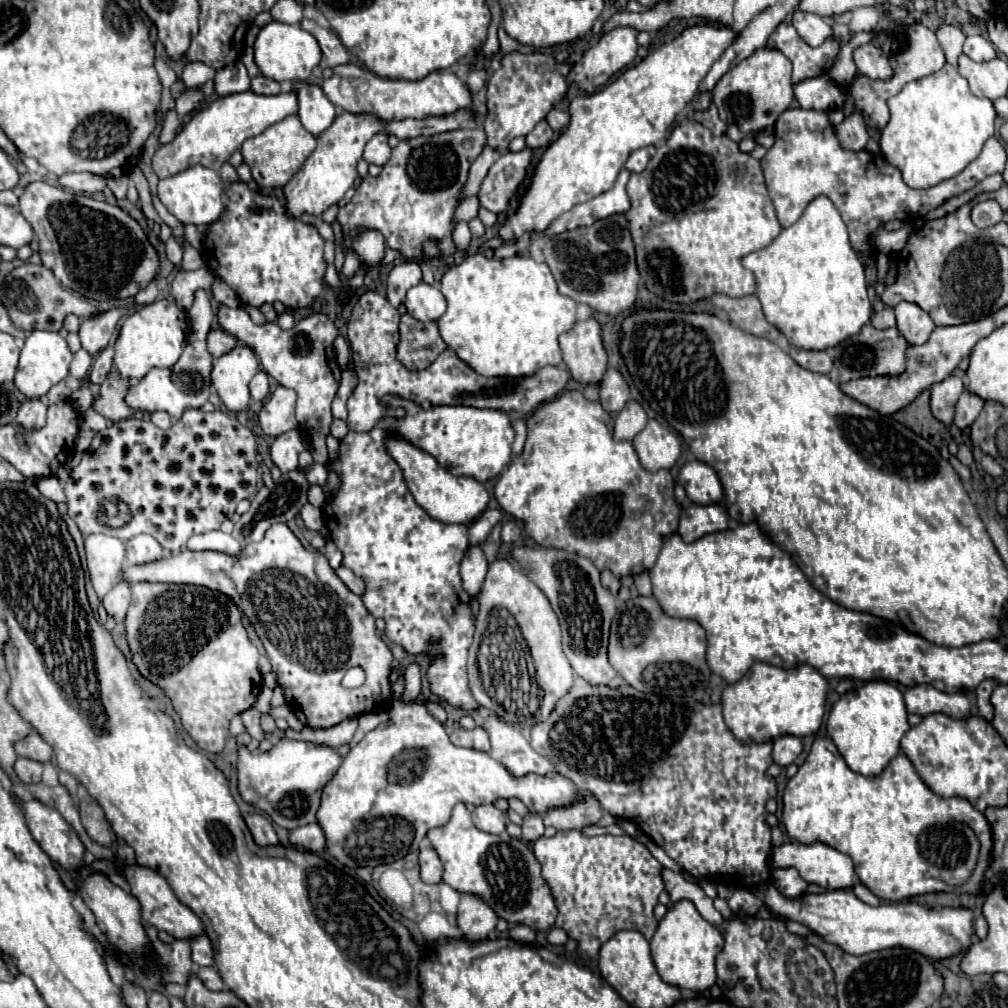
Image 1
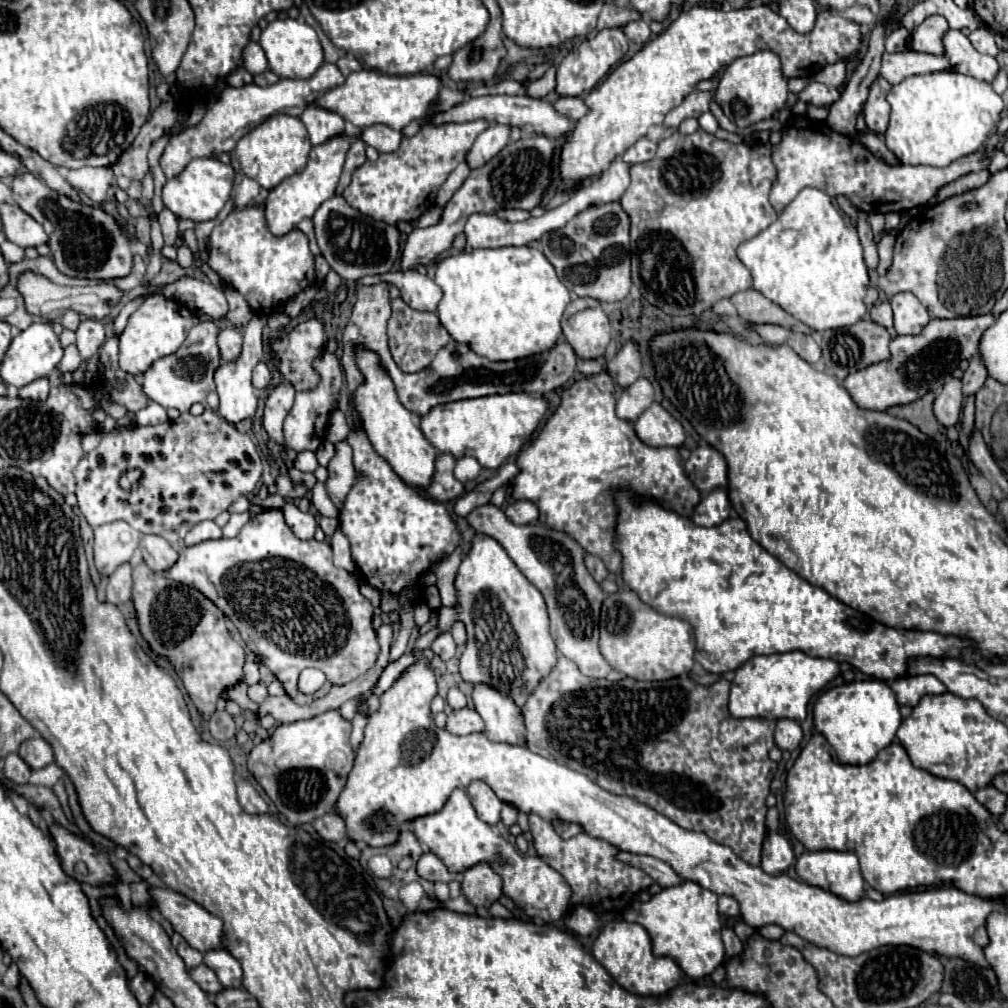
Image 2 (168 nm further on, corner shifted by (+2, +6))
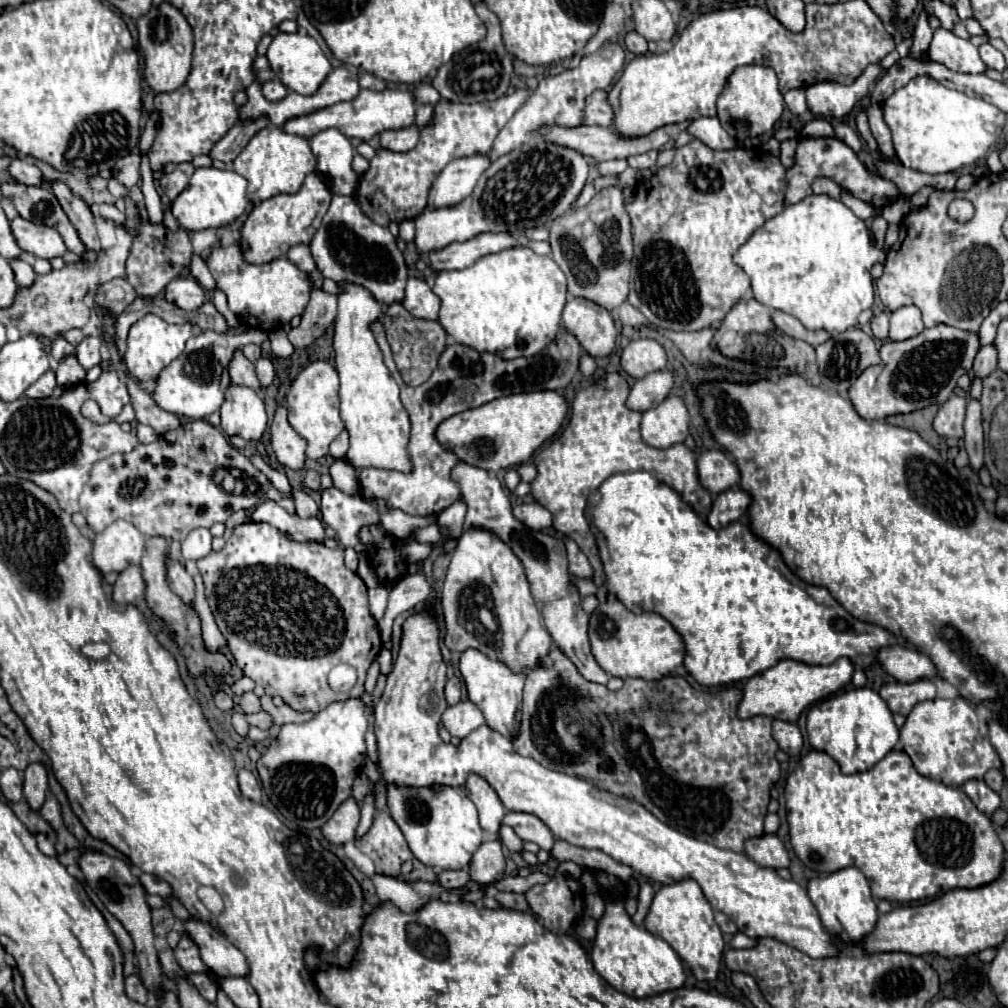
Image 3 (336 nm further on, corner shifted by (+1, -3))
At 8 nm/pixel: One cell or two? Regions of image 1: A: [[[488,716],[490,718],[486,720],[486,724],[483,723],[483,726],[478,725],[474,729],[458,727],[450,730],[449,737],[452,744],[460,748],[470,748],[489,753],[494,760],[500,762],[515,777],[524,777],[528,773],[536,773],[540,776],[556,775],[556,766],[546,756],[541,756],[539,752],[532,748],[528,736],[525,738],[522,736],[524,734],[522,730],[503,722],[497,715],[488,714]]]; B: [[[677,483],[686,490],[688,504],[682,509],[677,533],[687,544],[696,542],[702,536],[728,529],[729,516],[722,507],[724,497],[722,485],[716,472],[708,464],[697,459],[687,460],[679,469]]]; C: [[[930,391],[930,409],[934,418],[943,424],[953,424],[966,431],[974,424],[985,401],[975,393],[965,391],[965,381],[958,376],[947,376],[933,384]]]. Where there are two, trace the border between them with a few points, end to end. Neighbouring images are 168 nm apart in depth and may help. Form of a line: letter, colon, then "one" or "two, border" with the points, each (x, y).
A: two, border (483, 725), (490, 742), (489, 753)
B: two, border (688, 502), (701, 505), (721, 503)
C: two, border (965, 391), (957, 398), (953, 409), (953, 423)

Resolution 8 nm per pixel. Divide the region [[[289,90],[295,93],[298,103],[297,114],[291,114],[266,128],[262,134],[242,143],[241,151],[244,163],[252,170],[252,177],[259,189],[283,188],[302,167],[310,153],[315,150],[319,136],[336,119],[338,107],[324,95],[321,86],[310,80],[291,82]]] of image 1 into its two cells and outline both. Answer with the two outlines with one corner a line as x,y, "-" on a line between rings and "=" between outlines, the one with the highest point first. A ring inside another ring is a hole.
297,80
290,83
289,90
297,97
298,119
310,134
317,137
332,125
338,107
324,95
321,86
310,80
=
291,114
272,124
272,127
266,128
262,134
244,141
241,151
244,163
250,166
252,177
258,183
259,189
275,189
286,186
315,150
316,145
317,137
302,126
297,114

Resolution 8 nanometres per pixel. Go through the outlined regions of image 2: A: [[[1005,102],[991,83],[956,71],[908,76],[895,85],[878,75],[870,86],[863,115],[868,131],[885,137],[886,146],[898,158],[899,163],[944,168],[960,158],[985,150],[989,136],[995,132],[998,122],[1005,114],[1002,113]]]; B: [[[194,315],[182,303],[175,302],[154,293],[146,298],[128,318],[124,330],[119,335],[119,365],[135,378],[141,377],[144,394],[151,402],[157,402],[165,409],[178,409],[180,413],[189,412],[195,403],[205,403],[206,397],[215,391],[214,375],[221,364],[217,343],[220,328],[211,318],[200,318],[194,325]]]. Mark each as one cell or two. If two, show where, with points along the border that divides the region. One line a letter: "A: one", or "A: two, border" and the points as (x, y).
A: two, border (892, 85), (886, 94), (886, 101), (890, 108), (888, 125), (884, 135)
B: two, border (195, 325), (187, 332), (184, 340), (172, 353), (157, 359), (142, 376)

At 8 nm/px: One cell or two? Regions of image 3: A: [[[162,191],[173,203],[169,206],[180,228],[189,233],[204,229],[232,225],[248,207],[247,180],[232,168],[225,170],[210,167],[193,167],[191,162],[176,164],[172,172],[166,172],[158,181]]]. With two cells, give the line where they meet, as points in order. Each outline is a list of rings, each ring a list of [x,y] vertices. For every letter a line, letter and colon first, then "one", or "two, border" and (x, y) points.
A: two, border (196, 169), (188, 183), (173, 200)

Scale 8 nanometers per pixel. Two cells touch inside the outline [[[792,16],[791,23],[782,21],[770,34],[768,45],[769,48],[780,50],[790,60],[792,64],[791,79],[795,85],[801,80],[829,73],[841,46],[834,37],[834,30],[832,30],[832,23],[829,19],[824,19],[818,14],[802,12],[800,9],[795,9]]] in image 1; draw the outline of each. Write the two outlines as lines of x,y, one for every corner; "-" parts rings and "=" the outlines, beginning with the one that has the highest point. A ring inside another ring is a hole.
795,9
792,16
792,26
808,46
817,48
835,36
829,19
824,19
818,14
802,12
800,9
=
782,21
770,34
769,48
780,50
792,64
791,79
793,84
801,80
814,78
820,74
829,73
838,55
840,45
835,37
829,38
821,46
808,46
792,23

